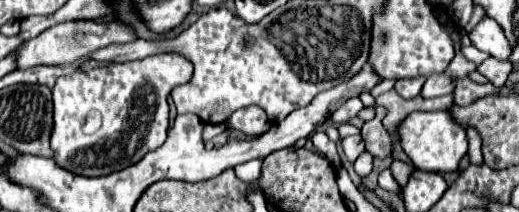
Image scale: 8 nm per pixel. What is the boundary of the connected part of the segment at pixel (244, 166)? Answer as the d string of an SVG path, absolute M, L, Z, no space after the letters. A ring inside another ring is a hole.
M263 159L261 161L249 161L249 163L241 163L235 167L235 175L237 179L241 179L243 183L255 183L261 179L261 165L263 165Z

